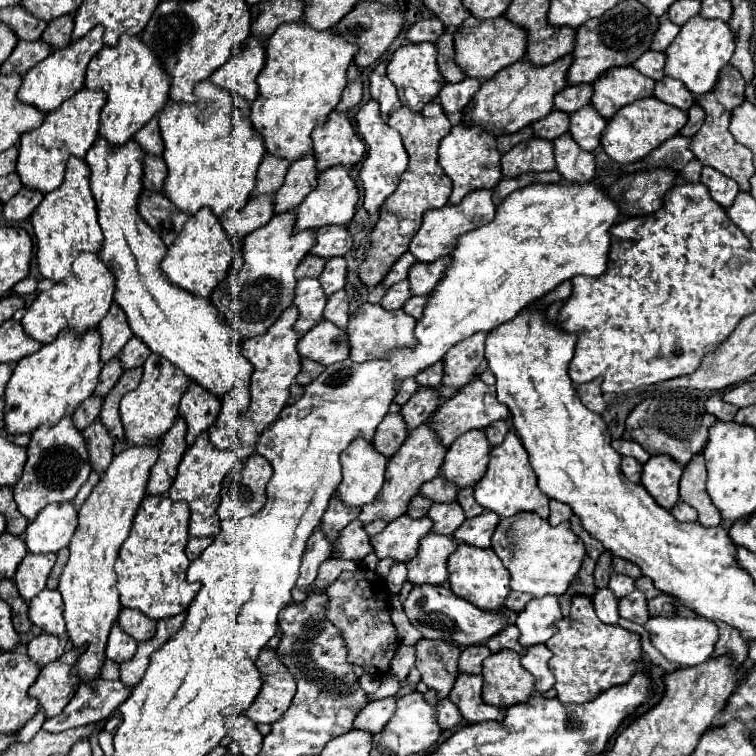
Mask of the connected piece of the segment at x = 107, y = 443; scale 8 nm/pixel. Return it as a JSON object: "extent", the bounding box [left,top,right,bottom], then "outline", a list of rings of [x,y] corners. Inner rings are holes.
{"extent":[83,422,115,474],"outline":[[[93,422],[91,426],[87,426],[83,430],[83,438],[85,438],[85,444],[87,444],[91,468],[99,474],[105,472],[107,466],[111,464],[111,460],[113,460],[113,446],[115,446],[109,432],[103,428],[103,424]]]}

